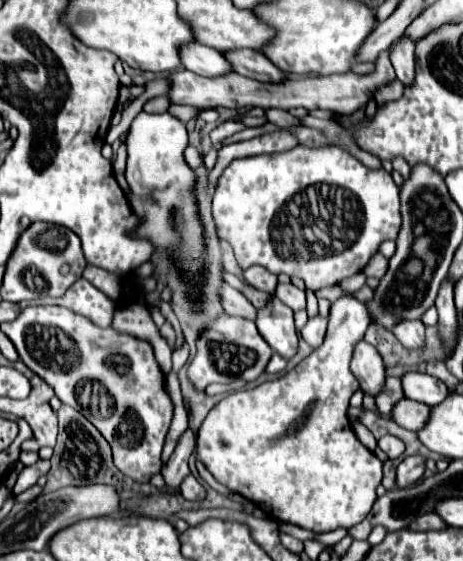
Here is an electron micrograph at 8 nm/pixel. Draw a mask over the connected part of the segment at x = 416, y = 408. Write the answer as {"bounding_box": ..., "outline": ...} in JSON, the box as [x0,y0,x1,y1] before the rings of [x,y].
{"bounding_box":[391,398,429,432],"outline":[[[403,398],[403,400],[395,402],[395,410],[391,410],[391,418],[401,428],[415,432],[415,430],[421,430],[423,424],[427,422],[429,406],[415,402],[415,400],[409,400],[409,398]]]}

